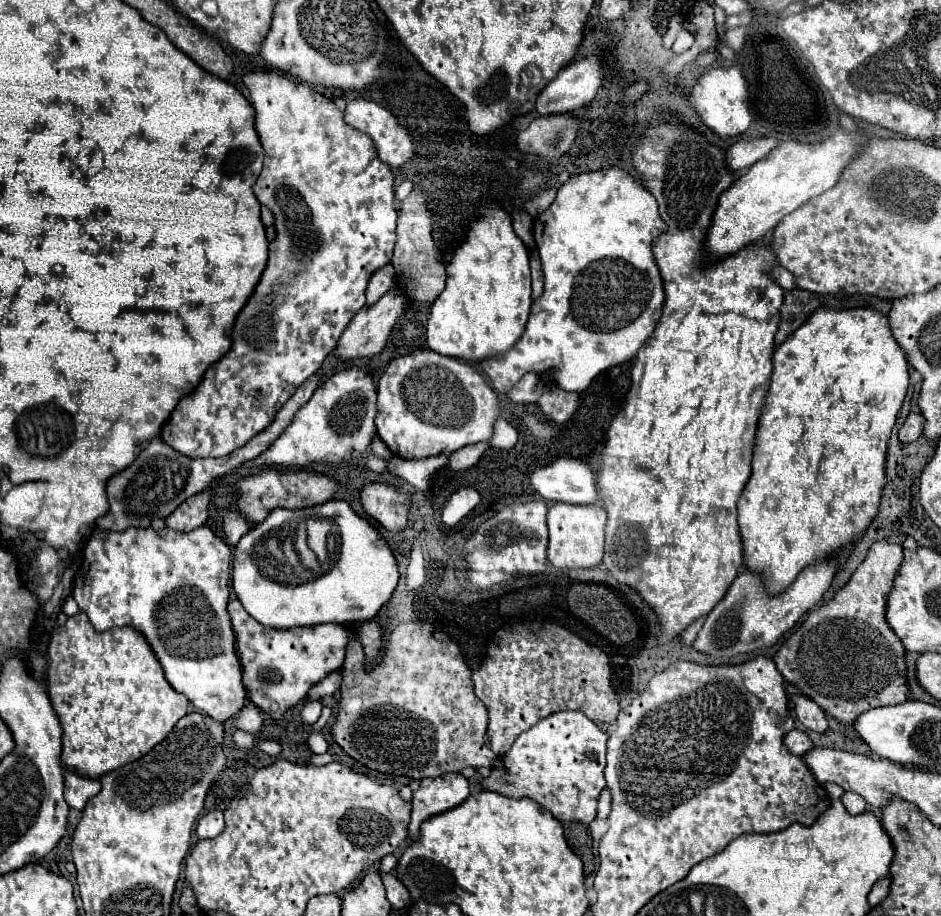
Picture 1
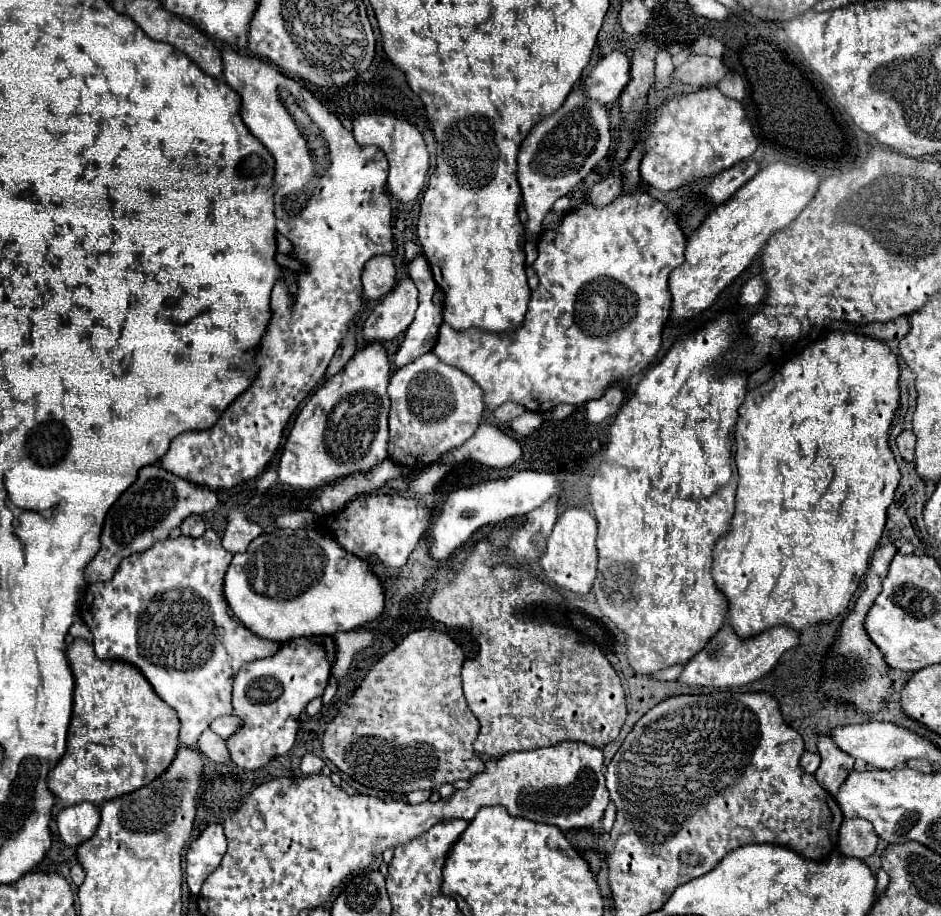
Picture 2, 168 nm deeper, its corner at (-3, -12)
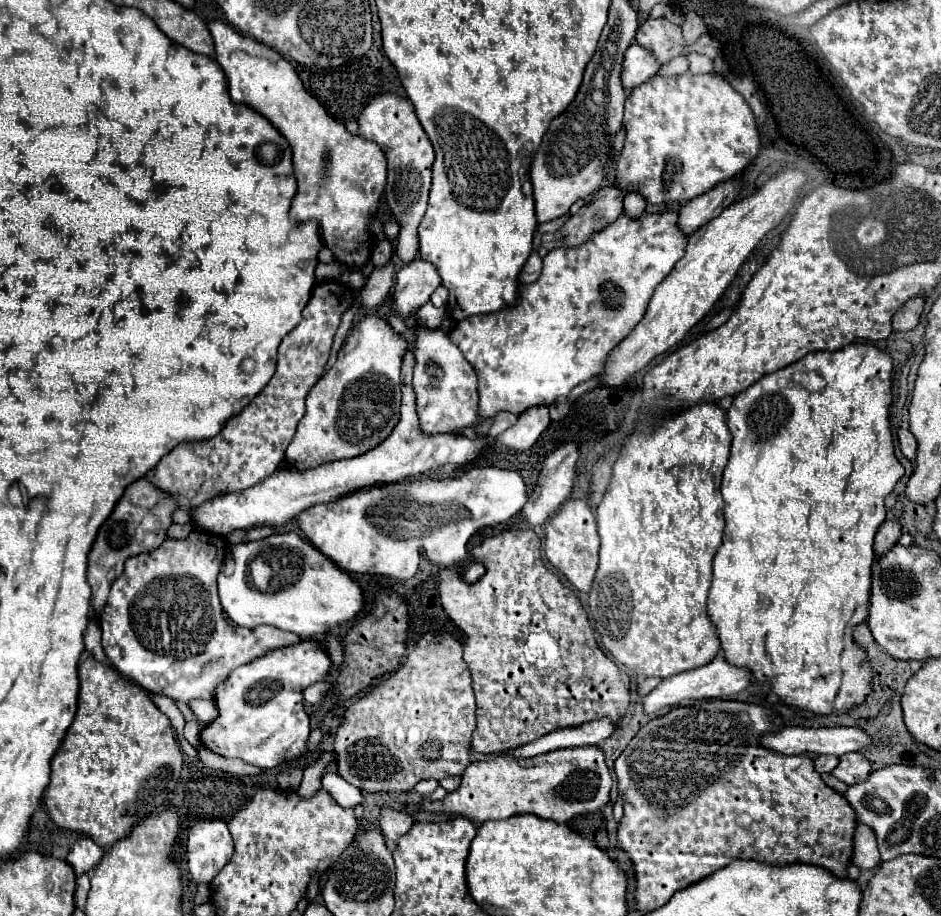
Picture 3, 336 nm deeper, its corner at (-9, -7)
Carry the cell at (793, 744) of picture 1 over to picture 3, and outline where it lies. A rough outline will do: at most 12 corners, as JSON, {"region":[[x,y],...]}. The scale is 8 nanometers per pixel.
{"region":[[817,756],[815,770],[819,774],[831,772],[837,756]]}

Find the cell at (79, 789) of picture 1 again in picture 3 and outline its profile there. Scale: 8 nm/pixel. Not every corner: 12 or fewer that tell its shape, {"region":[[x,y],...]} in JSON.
{"region":[[79,834],[67,854],[77,876],[89,874],[103,858],[91,838]]}

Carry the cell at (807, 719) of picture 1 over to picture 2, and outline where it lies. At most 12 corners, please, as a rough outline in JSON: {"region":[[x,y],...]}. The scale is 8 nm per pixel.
{"region":[[817,733],[821,765],[815,779],[835,795],[855,759]]}

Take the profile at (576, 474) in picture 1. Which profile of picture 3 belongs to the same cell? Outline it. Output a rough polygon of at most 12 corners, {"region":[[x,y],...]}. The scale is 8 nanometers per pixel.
{"region":[[517,472],[363,488],[295,518],[345,572],[463,566],[527,502]]}

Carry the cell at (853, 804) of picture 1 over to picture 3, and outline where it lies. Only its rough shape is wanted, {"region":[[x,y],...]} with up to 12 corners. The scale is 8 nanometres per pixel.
{"region":[[859,824],[853,864],[871,870],[881,862],[875,836]]}

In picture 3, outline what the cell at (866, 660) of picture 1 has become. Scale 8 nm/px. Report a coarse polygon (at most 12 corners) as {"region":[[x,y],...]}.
{"region":[[885,520],[875,534],[875,554],[885,554],[901,536],[899,522]]}

